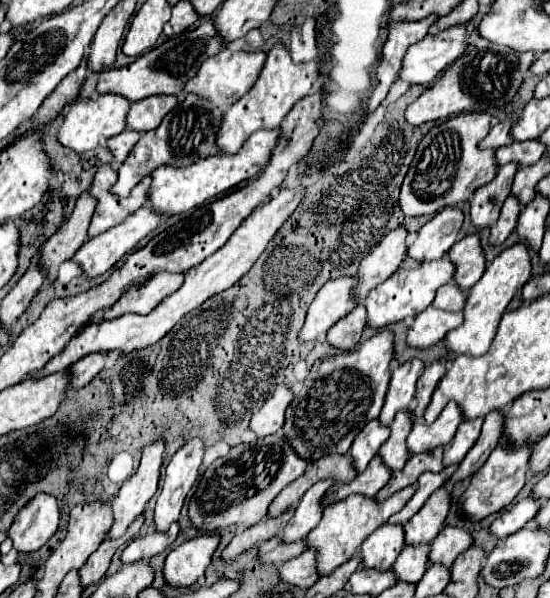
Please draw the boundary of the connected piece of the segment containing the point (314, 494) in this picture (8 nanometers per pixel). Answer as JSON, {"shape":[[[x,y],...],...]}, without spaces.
{"shape":[[[331,479],[327,481],[319,481],[315,483],[305,495],[303,499],[299,501],[299,505],[295,507],[295,515],[291,517],[291,521],[285,525],[285,531],[283,531],[283,537],[281,541],[283,543],[291,543],[291,541],[299,541],[303,537],[307,537],[309,531],[315,529],[315,525],[321,521],[321,497],[323,493],[331,487]]]}

